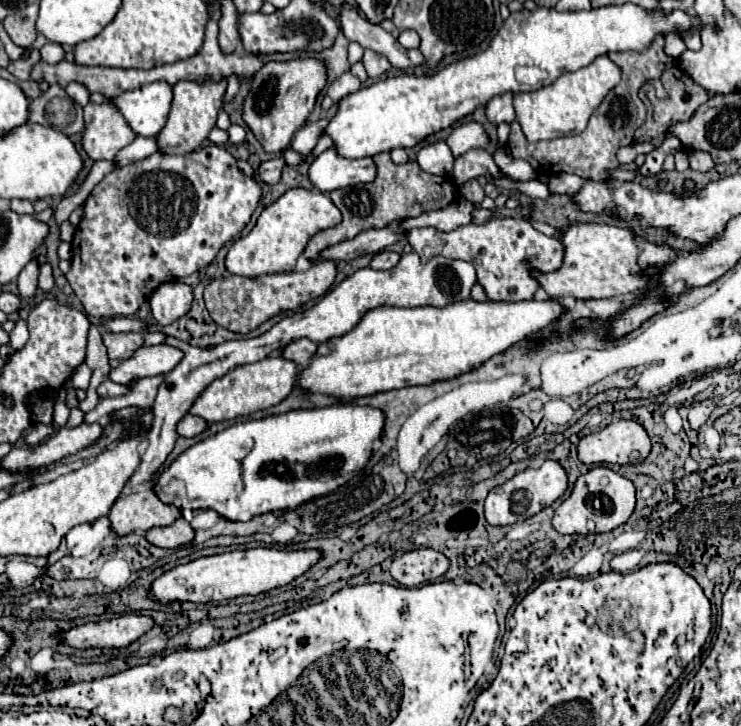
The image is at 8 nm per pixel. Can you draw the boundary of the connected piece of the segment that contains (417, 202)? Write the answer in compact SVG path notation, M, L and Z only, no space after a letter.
M390 152L376 154L374 162L378 166L378 176L372 184L342 188L342 190L334 190L330 194L334 206L342 212L342 222L334 228L322 230L310 238L310 242L304 250L306 260L318 260L322 250L326 250L334 244L340 244L344 240L352 240L364 230L384 228L390 222L398 220L400 216L420 216L422 212L444 208L444 206L452 204L456 198L456 186L452 186L450 180L446 180L444 176L432 176L432 174L424 172L418 166L418 162L406 162L402 166L394 166Z

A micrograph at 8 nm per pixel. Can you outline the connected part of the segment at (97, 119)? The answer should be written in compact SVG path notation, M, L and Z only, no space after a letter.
M112 102L84 106L84 138L82 146L92 160L112 160L124 146L128 146L136 132L132 132L130 124L116 112Z

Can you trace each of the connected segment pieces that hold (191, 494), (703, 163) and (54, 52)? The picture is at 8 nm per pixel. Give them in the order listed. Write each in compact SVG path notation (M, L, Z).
M356 404L294 410L262 420L240 422L184 450L158 474L154 492L164 504L174 504L180 510L214 510L230 522L248 522L272 510L298 508L308 500L336 490L360 472L370 460L372 444L380 436L382 424L384 416L380 410Z
M688 152L688 158L690 158L690 168L692 170L708 172L710 168L714 168L714 162L712 162L708 152Z
M46 42L42 48L40 48L40 56L44 62L48 64L58 64L62 58L64 58L64 50L60 44L54 44L54 42Z

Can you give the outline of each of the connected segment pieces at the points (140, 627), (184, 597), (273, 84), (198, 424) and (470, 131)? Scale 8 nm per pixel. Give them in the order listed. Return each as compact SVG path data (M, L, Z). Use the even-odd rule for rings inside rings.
M136 613L115 616L109 620L100 620L96 624L86 624L72 628L62 634L64 642L74 648L122 648L138 640L144 632L152 628L152 618L138 616Z
M252 548L252 550L236 550L218 556L206 556L192 560L184 566L176 566L156 578L150 586L150 598L160 604L172 602L212 602L226 600L244 594L264 594L272 588L286 586L294 578L302 576L312 564L316 564L320 554L316 550L274 550L274 548Z
M294 58L284 62L266 62L250 82L250 92L244 98L242 120L248 124L256 140L266 152L282 152L290 146L296 130L306 124L318 94L328 84L328 66L318 58Z
M186 414L186 416L184 416L184 420L180 420L180 424L176 426L176 432L178 432L178 436L192 438L192 436L196 436L196 434L204 432L204 430L206 430L206 426L208 426L208 424L206 424L202 418L192 416L192 414Z
M468 122L458 126L446 140L446 144L450 146L454 158L462 156L464 152L472 150L472 148L488 148L488 136L482 130L482 124L478 122Z

